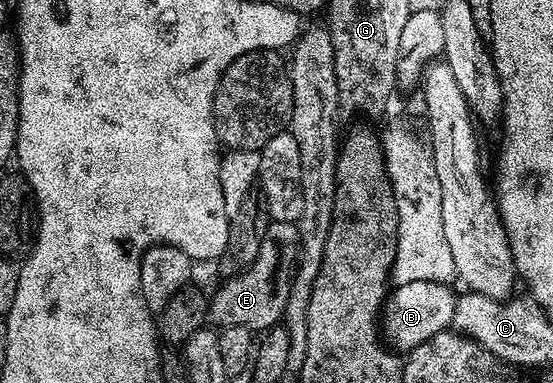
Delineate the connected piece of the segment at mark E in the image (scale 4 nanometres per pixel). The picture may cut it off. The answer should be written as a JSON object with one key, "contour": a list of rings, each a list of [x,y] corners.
{"contour":[[[271,220],[264,238],[253,264],[235,277],[224,279],[220,288],[210,293],[209,320],[212,325],[220,329],[245,326],[252,333],[262,334],[282,321],[295,265],[299,263],[299,225]]]}

